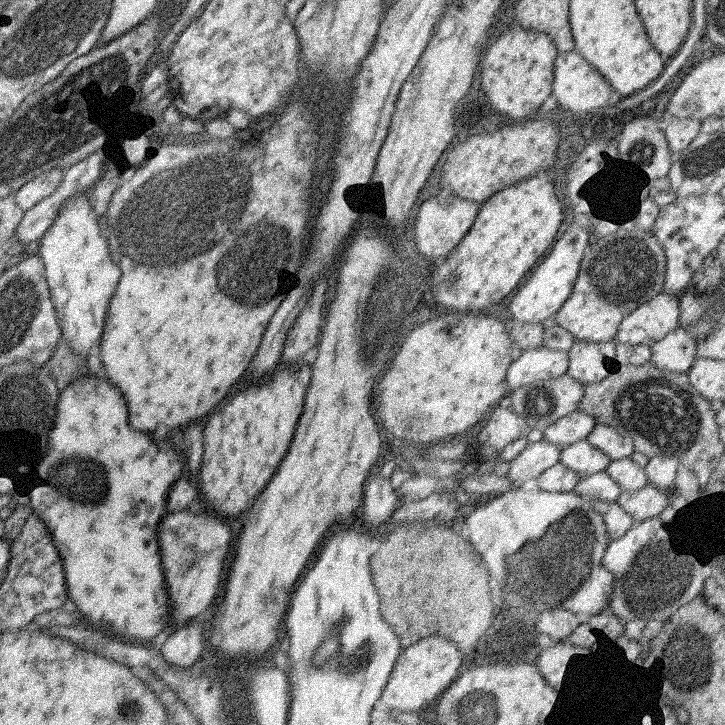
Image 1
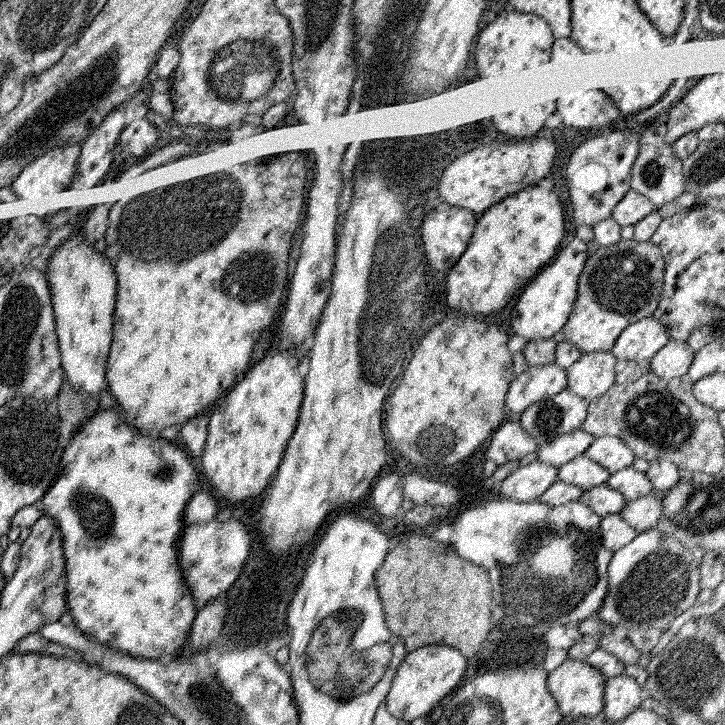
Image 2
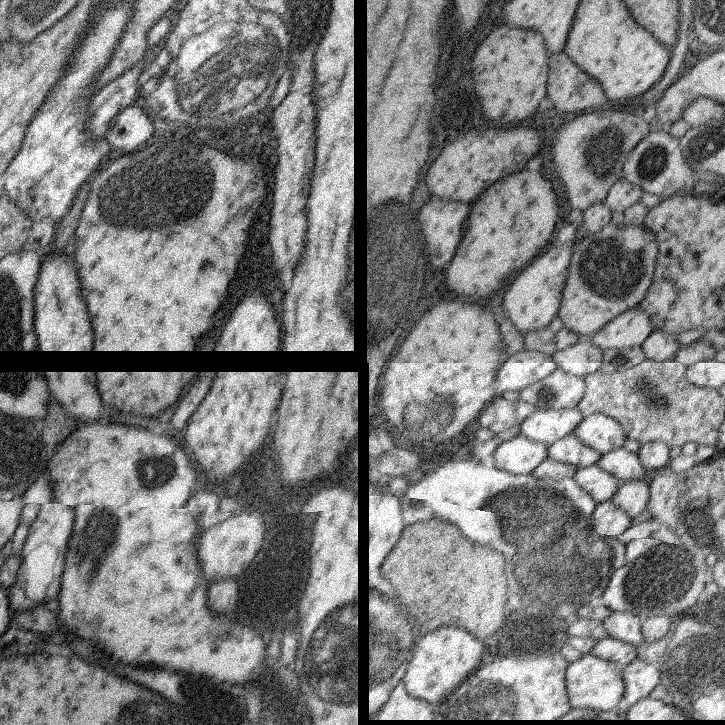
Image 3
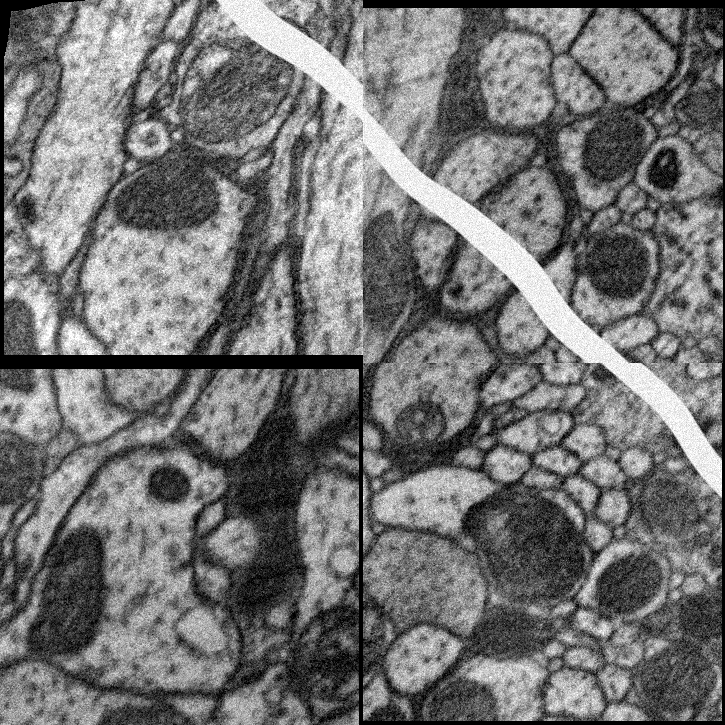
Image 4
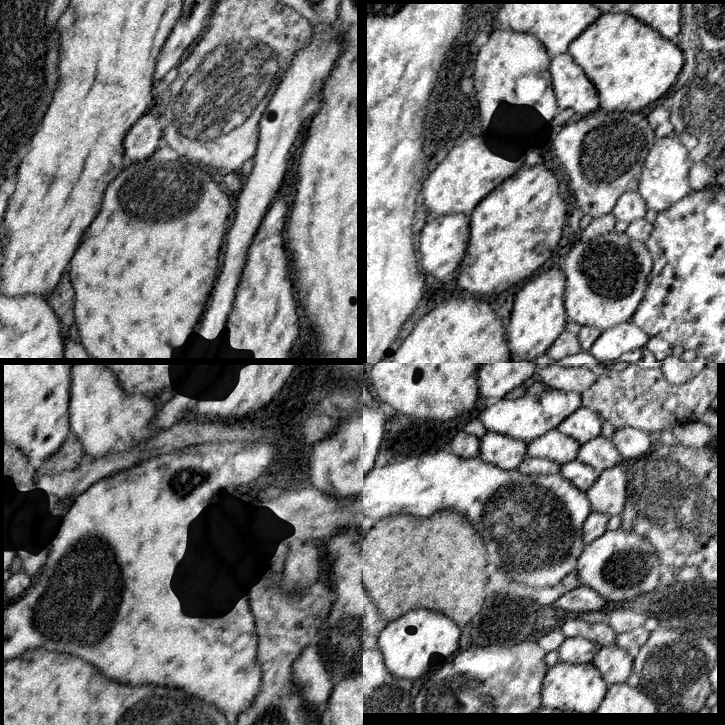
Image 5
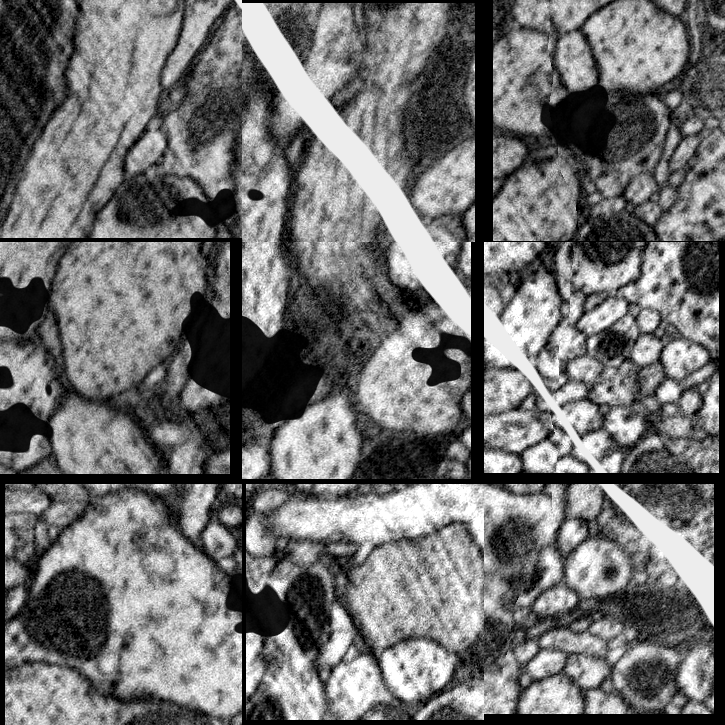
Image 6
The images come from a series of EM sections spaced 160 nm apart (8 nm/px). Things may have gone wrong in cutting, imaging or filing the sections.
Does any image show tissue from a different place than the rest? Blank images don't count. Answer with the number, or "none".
none

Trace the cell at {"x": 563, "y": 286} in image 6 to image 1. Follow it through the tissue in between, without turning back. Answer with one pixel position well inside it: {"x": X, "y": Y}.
{"x": 619, "y": 274}

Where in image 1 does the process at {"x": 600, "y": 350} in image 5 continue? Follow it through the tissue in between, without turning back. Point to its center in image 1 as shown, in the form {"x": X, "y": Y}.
{"x": 646, "y": 327}

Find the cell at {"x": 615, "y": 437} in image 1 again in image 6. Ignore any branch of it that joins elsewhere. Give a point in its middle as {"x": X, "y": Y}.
{"x": 585, "y": 416}

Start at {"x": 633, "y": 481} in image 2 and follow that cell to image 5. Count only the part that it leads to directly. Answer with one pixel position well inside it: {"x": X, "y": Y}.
{"x": 600, "y": 454}

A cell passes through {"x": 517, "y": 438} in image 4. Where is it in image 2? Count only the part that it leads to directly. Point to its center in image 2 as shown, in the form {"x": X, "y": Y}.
{"x": 560, "y": 452}

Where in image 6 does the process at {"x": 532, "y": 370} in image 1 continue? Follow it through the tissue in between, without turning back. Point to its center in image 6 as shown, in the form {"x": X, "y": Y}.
{"x": 498, "y": 390}

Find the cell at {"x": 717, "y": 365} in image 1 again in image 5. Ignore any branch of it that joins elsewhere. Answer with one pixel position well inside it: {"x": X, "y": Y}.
{"x": 680, "y": 367}

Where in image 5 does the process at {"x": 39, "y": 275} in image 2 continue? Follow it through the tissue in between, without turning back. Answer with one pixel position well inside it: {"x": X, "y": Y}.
{"x": 16, "y": 346}

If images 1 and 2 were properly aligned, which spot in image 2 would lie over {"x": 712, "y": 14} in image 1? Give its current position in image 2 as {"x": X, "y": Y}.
{"x": 709, "y": 0}

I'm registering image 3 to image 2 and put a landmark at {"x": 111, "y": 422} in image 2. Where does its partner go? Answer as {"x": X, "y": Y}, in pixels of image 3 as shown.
{"x": 94, "y": 416}

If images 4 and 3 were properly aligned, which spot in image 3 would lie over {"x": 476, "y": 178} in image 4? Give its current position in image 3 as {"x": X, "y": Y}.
{"x": 465, "y": 178}

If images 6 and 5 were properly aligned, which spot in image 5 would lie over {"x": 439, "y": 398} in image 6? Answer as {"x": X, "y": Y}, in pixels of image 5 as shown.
{"x": 448, "y": 376}

